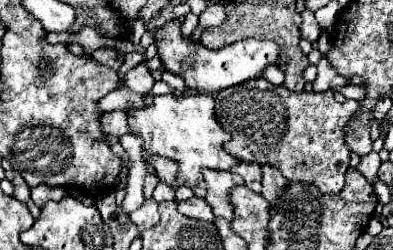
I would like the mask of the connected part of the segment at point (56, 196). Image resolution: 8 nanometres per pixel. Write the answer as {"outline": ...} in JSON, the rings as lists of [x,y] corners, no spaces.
{"outline":[[[43,185],[31,189],[31,199],[37,207],[43,207],[47,201],[61,201],[65,195],[73,195],[73,193],[63,187],[43,187]]]}

